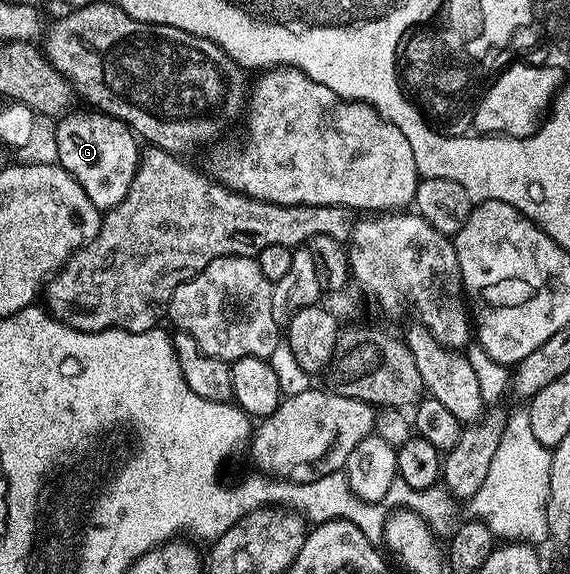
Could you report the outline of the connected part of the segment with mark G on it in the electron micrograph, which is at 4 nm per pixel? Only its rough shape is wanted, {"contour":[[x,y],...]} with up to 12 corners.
{"contour":[[65,112],[60,168],[101,211],[130,191],[141,146],[108,113]]}

